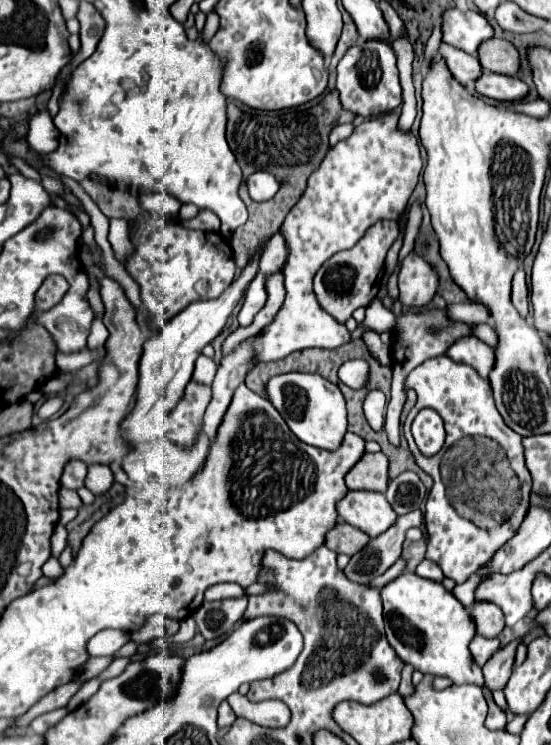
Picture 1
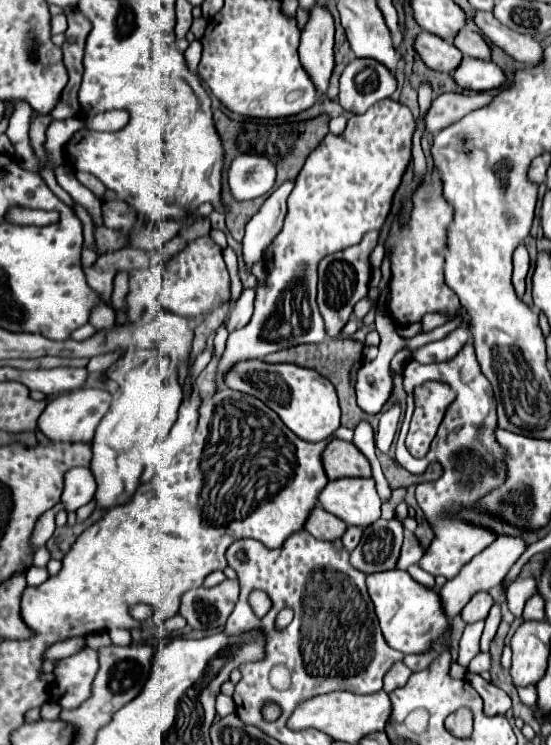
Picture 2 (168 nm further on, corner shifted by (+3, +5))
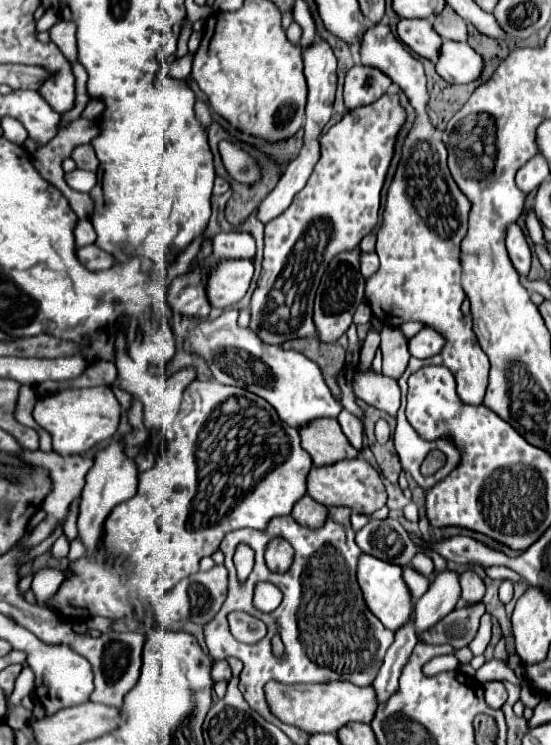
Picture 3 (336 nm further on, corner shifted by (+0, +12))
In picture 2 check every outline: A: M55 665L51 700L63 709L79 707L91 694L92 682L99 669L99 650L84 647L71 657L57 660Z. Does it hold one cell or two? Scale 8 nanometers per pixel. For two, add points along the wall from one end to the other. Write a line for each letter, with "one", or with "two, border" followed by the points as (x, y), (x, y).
A: one

